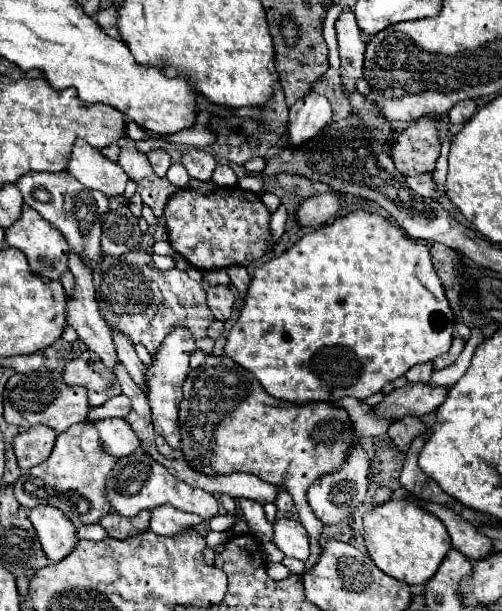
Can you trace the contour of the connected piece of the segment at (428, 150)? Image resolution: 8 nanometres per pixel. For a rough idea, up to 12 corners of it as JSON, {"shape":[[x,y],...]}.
{"shape":[[443,115],[397,133],[391,159],[411,177],[435,169]]}

